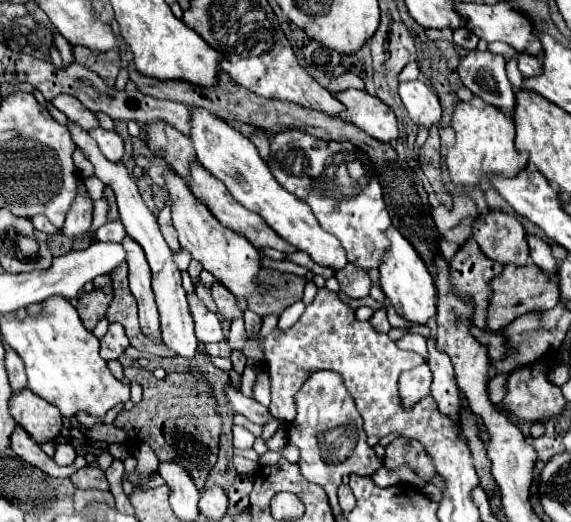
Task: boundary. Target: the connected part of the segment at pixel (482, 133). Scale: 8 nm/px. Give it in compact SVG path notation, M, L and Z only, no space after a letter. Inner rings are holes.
M479 97L471 101L461 101L453 113L453 129L457 135L457 145L449 147L447 151L447 167L451 171L451 179L455 185L473 187L481 185L489 179L491 173L505 173L515 175L521 167L527 165L527 153L517 151L515 147L515 123L513 117L505 115L501 109L485 103Z

